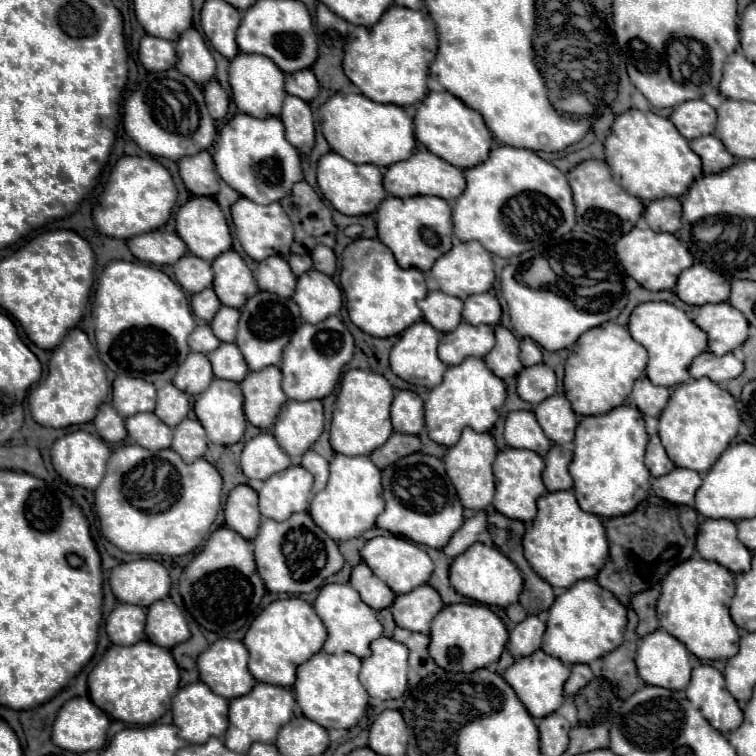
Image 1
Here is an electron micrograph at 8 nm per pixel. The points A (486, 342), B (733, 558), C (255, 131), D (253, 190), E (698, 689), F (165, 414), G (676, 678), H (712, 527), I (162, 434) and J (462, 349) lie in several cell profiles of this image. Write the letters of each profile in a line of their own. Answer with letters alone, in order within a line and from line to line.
A J
B H
C D
E
F
G
I

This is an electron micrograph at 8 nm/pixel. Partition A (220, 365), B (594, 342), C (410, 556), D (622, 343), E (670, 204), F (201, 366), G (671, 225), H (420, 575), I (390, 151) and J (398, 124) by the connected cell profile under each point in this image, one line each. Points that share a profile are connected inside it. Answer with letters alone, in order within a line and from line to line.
A
B D
C H
E G
F
I J

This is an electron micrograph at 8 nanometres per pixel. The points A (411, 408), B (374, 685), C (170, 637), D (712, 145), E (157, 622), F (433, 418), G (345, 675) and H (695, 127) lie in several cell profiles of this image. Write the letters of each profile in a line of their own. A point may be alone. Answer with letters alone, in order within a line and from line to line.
A
B
C E
D
F
G
H

